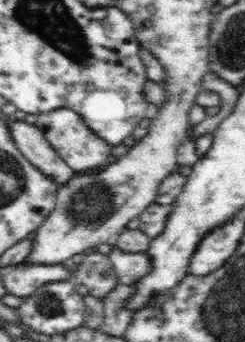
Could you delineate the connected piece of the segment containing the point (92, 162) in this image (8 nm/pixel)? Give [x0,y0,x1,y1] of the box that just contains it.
[35,108,113,173]

